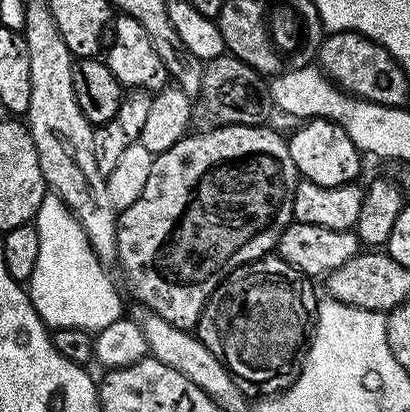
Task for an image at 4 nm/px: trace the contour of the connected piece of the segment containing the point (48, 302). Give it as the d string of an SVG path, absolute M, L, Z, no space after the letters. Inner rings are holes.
M46 192L35 224L39 231L39 260L27 283L27 292L46 327L99 331L122 320L121 297L109 278L110 270L95 255L79 219L73 217L67 203L56 193Z

